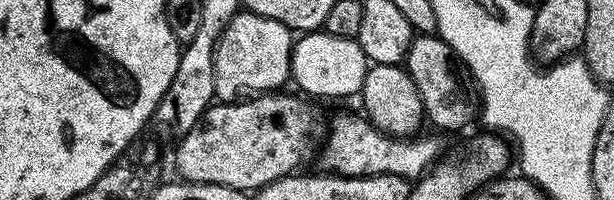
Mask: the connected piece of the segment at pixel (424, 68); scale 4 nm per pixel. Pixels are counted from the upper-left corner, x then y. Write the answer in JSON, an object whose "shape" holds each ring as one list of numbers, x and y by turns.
{"shape":[[418,34,404,57,403,66,409,72,415,89,423,101,425,118,441,131,461,131,479,115,479,92,469,74,469,68,457,58,456,53,436,34]]}

